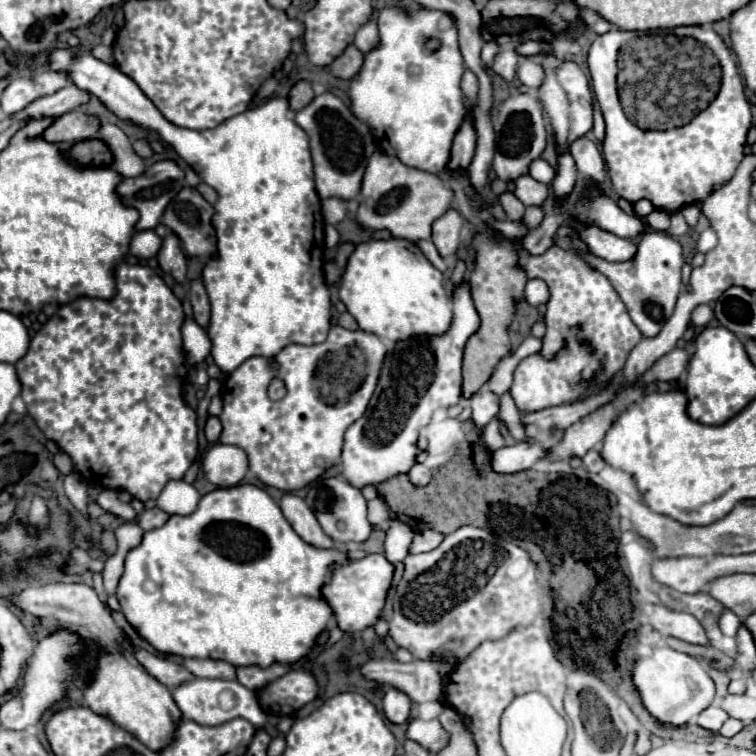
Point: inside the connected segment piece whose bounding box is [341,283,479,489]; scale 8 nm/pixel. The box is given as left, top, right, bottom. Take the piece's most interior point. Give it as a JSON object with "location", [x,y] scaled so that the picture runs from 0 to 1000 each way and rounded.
{"location":[557,496]}

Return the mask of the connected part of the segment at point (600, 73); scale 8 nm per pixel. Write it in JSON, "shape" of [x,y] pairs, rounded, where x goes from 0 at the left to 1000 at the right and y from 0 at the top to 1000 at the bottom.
{"shape":[[[940,33],[893,36],[890,44],[901,49],[917,49],[933,57],[951,78],[956,94],[954,118],[946,134],[933,147],[927,147],[911,165],[896,171],[851,173],[840,163],[835,163],[821,144],[816,128],[816,70],[821,60],[829,57],[835,49],[852,44],[843,45],[841,41],[824,41],[819,36],[811,36],[806,44],[792,46],[784,54],[776,78],[784,123],[803,165],[798,184],[798,208],[806,221],[808,242],[824,263],[835,269],[845,263],[858,263],[874,279],[893,279],[911,269],[930,266],[943,253],[962,245],[980,210],[985,208],[983,197],[988,187],[988,173],[993,168],[993,144],[983,123],[983,110],[967,67],[956,57],[956,52],[943,41]]]}

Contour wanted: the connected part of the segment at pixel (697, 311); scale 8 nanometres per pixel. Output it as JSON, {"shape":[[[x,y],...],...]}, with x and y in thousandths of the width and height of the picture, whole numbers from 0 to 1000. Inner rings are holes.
{"shape":[[[922,403],[914,414],[914,427],[925,430],[925,433],[933,433],[940,422],[943,422],[943,411],[938,403]]]}

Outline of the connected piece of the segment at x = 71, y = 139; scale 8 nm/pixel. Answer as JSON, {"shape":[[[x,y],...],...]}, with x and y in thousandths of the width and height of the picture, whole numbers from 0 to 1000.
{"shape":[[[91,147],[73,157],[73,163],[60,171],[57,181],[67,189],[86,189],[99,192],[104,187],[123,184],[131,176],[134,157],[126,152],[118,152],[112,147]]]}

